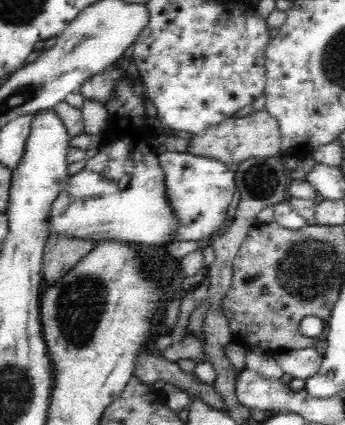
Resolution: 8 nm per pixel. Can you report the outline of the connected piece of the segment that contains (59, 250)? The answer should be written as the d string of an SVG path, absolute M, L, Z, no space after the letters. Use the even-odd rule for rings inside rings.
M49 236L44 247L44 266L41 272L46 287L60 281L66 270L70 270L85 257L95 244L89 238L82 240L76 237Z

